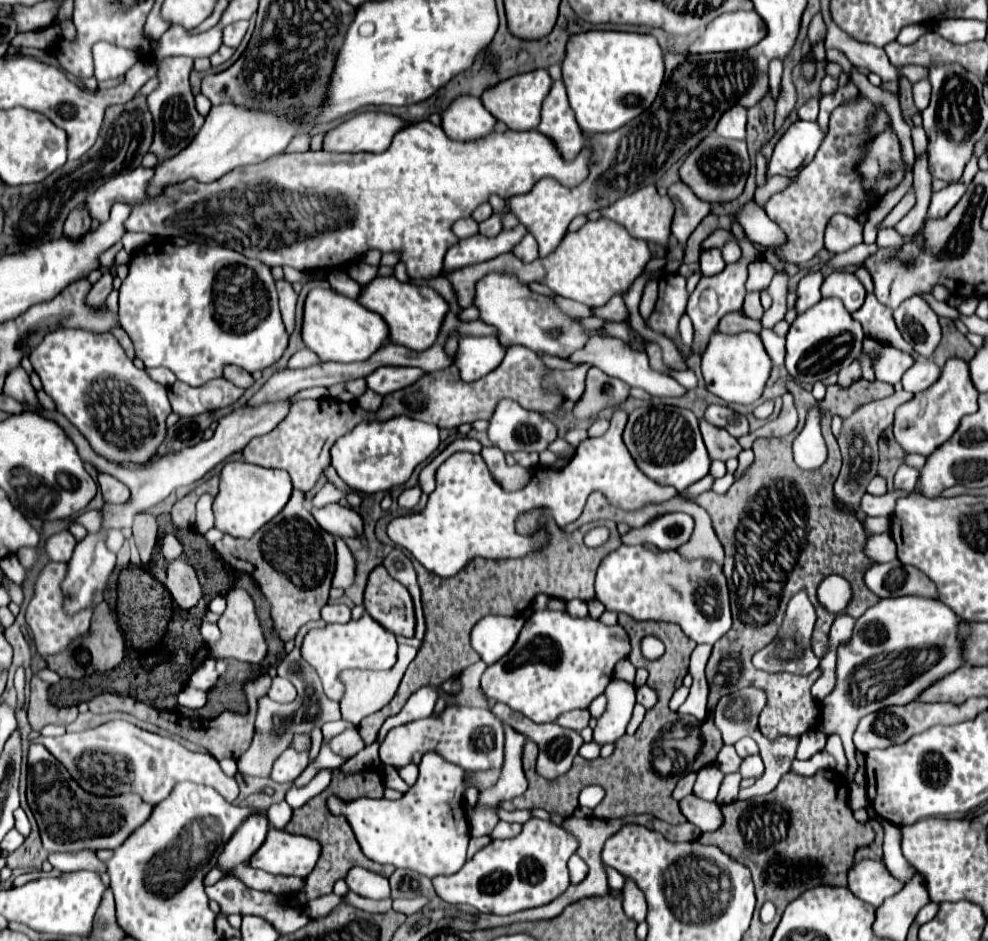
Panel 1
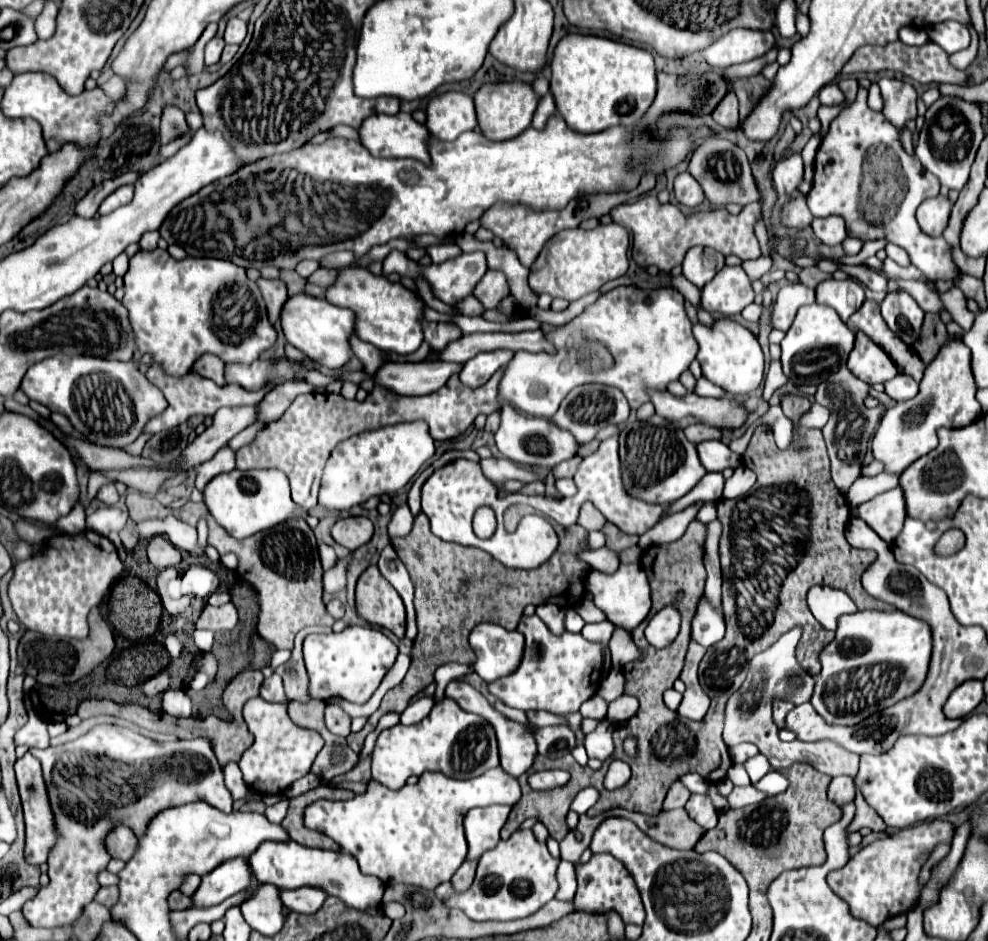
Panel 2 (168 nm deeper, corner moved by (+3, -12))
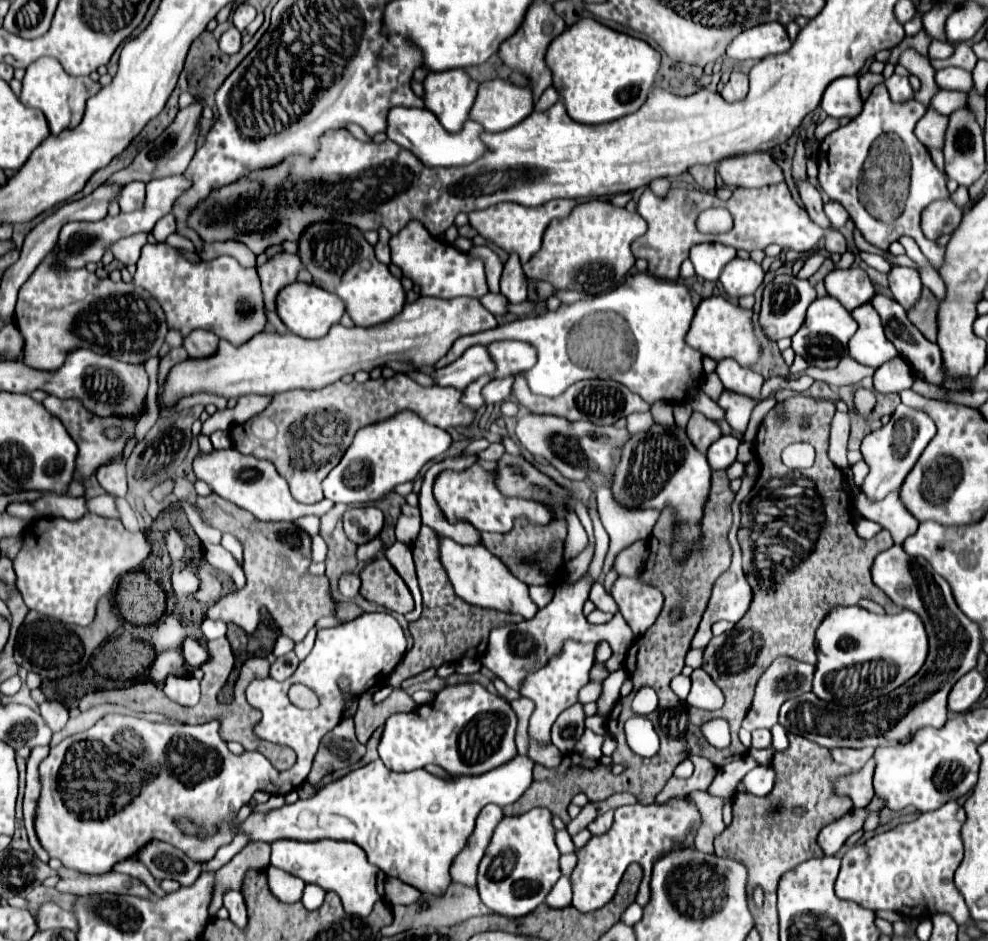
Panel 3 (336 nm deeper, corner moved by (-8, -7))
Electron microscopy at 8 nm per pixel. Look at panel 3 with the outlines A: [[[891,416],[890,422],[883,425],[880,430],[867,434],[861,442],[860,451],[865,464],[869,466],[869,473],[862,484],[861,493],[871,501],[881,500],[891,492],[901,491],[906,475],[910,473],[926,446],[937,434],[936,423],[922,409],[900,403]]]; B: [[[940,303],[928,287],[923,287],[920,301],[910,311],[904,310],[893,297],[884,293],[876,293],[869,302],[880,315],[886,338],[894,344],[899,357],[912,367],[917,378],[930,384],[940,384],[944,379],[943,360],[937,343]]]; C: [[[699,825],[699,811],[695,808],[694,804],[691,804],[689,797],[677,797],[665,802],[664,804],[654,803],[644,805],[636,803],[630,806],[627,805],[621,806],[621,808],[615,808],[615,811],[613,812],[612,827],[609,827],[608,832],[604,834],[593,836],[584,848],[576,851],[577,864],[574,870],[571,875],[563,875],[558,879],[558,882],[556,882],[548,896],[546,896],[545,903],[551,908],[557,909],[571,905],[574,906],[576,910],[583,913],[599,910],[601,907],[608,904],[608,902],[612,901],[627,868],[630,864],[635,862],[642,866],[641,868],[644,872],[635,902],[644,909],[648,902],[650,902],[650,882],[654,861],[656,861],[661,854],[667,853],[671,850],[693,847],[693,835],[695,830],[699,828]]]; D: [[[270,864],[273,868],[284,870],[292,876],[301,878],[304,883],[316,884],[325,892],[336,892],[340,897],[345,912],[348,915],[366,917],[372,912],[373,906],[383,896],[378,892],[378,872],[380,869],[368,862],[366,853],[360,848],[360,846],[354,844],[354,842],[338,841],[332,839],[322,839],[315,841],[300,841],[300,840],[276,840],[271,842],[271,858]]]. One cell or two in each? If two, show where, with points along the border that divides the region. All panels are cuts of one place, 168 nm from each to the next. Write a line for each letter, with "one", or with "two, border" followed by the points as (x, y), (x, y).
A: one
B: two, border (907, 311), (906, 315), (909, 321), (929, 341), (936, 343)
C: two, border (570, 875), (572, 890), (571, 904)
D: one

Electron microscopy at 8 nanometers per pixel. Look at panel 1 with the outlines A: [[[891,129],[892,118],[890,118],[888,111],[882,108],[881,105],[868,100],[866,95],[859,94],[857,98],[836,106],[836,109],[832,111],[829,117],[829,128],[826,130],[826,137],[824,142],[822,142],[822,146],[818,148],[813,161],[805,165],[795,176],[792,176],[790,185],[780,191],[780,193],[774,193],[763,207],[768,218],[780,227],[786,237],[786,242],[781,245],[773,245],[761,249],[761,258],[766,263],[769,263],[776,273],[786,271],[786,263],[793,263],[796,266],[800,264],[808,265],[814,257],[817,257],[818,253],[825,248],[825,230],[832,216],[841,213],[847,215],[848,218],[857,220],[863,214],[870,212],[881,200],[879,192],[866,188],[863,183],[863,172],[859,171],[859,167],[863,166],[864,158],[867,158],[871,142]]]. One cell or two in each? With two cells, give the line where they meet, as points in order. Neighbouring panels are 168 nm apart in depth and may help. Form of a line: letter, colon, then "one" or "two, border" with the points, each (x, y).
A: one

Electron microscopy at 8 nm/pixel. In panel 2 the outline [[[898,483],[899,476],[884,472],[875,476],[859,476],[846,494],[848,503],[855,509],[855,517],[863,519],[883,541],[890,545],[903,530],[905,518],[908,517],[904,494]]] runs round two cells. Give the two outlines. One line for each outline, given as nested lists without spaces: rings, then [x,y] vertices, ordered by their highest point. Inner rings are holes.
[[[879,473],[875,476],[859,476],[847,490],[846,499],[852,508],[869,501],[876,495],[898,486],[899,476]]]
[[[901,486],[880,493],[869,501],[860,503],[854,509],[855,517],[863,519],[883,541],[890,545],[903,530],[905,518],[908,517]]]

